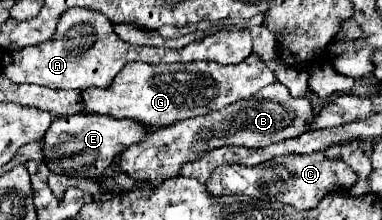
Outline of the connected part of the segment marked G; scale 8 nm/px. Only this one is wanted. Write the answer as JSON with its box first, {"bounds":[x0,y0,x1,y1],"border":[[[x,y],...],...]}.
{"bounds":[83,54,277,128],"border":[[[251,54],[241,64],[223,66],[217,62],[191,62],[191,64],[127,64],[113,80],[109,88],[89,88],[83,92],[85,112],[105,114],[111,118],[131,118],[145,126],[159,128],[169,126],[175,120],[191,116],[205,116],[213,110],[221,110],[237,100],[251,98],[267,84],[277,82],[273,72]]]}

